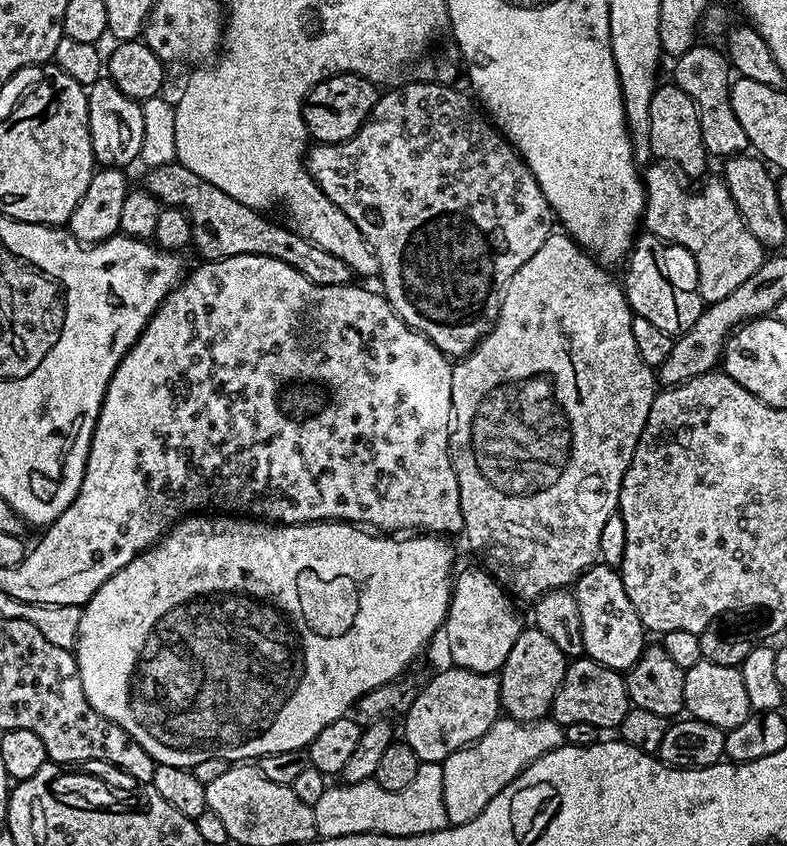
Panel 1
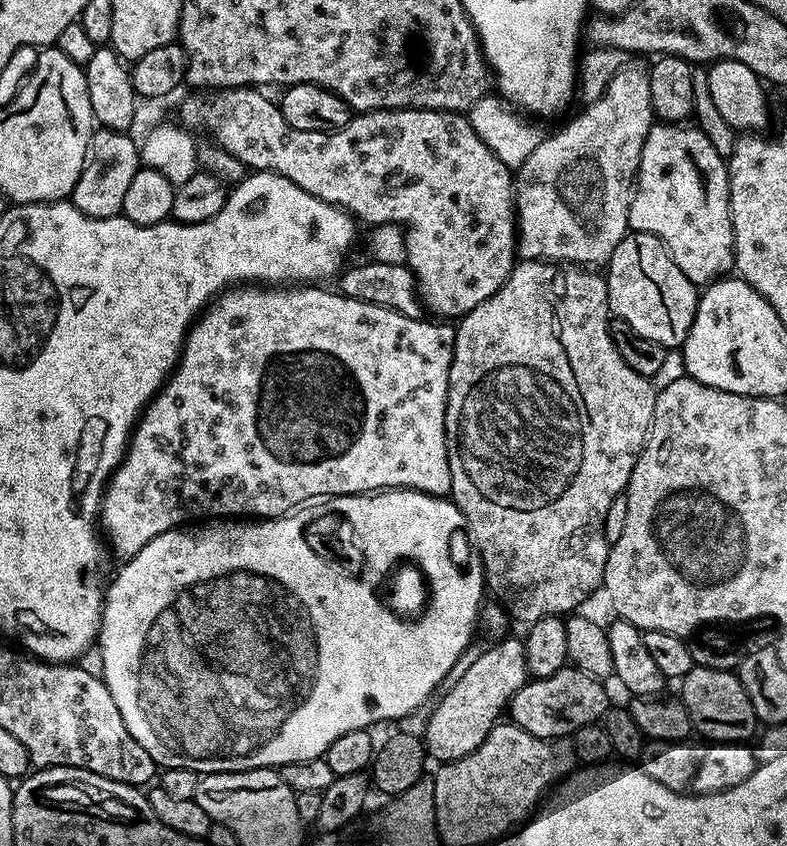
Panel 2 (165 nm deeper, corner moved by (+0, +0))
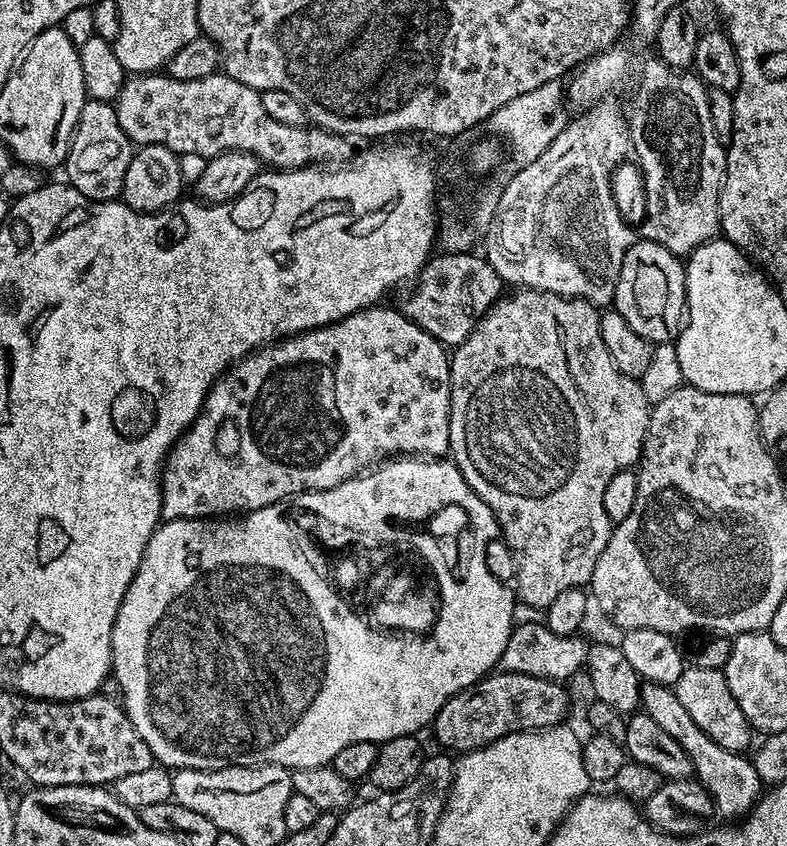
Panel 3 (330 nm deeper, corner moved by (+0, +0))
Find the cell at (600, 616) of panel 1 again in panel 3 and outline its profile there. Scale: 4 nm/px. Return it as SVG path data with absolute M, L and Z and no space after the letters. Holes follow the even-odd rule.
M641 683L640 708L647 716L654 718L654 722L658 722L658 726L662 726L662 730L666 730L666 734L670 734L670 738L674 738L678 746L682 746L682 750L686 750L695 779L710 794L713 809L719 815L721 812L724 816L747 817L762 795L762 781L758 778L758 770L754 770L751 759L747 755L718 746L718 742L714 742L714 738L707 736L698 722L690 718L689 712L682 707L682 702L678 702L675 691L667 684Z

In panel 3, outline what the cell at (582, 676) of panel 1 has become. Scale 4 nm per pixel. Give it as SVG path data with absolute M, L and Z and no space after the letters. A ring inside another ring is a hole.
M493 671L478 684L472 685L465 692L452 696L438 710L434 721L436 740L441 749L452 754L473 752L476 748L485 748L498 738L509 736L515 732L538 732L541 728L554 728L565 723L568 716L568 692L563 683L546 678L534 678L530 674L517 672Z

